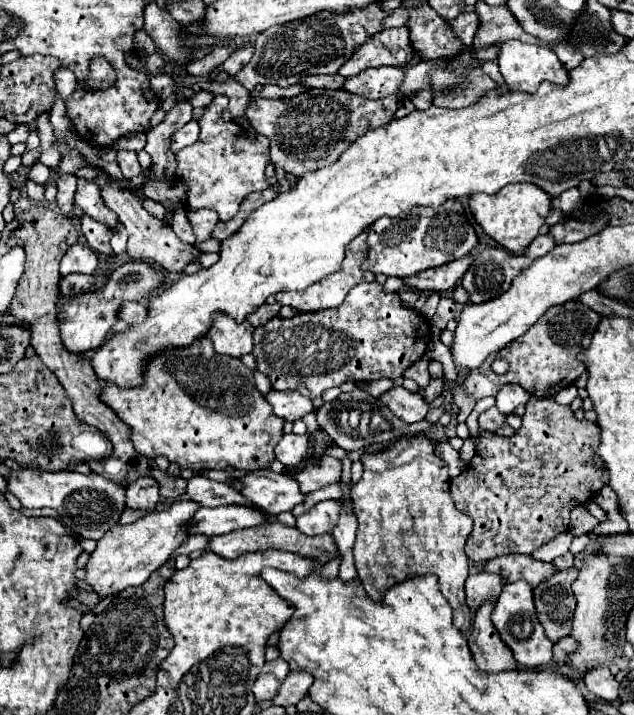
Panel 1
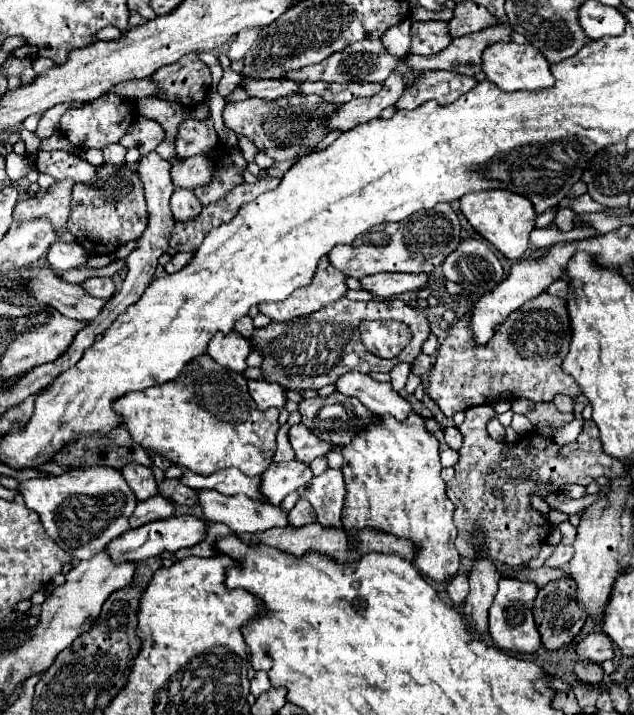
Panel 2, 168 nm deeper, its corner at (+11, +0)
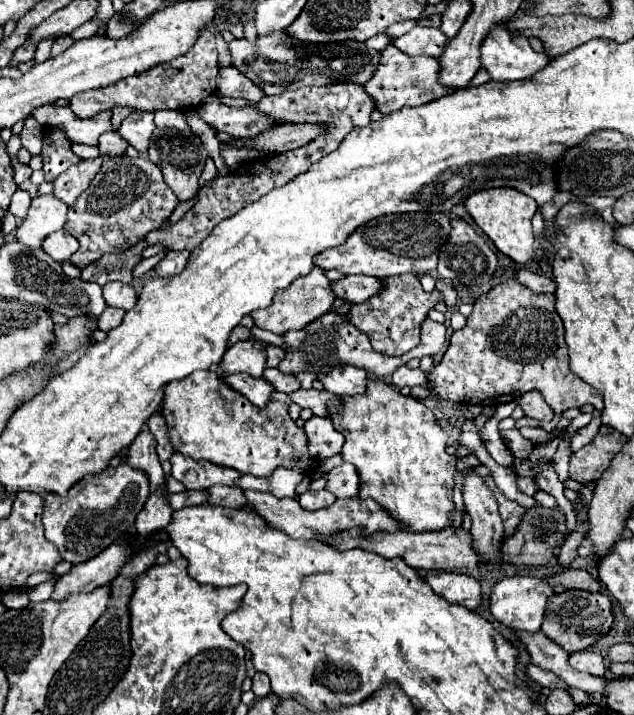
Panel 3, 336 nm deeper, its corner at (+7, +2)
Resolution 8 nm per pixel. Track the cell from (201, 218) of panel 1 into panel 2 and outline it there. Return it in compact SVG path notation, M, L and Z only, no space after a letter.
M174 188L172 192L172 214L176 220L190 220L194 216L200 214L202 204L196 200L196 194L192 190L184 190L184 188Z

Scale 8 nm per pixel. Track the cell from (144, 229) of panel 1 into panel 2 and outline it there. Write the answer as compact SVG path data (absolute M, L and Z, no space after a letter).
M40 150L36 156L36 168L40 174L48 174L56 180L74 178L76 182L90 184L96 178L96 168L92 164L88 164L80 156L60 152L60 150L54 150L54 152Z

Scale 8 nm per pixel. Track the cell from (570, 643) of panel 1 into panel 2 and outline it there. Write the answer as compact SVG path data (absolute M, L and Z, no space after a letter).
M588 634L580 644L576 644L576 652L584 660L592 660L596 664L602 664L614 658L612 640L606 634Z

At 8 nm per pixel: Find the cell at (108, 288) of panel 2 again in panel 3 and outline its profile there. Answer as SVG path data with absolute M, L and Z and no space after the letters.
M108 282L102 286L102 290L104 290L104 298L106 298L108 306L130 310L136 304L136 290L132 284Z

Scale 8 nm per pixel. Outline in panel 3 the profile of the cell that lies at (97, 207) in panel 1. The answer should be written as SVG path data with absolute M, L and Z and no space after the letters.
M128 156L106 158L92 184L68 210L64 230L80 242L80 250L70 258L70 262L82 270L104 254L128 250L142 240L146 232L168 222L176 204L176 196L164 182L160 168L152 164L148 156L138 156L136 160L130 160Z

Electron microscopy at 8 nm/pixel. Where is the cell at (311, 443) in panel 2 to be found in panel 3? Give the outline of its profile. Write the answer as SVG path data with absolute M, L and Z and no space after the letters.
M312 416L304 424L304 432L308 438L308 454L318 462L338 454L344 444L344 436L332 426L330 418Z

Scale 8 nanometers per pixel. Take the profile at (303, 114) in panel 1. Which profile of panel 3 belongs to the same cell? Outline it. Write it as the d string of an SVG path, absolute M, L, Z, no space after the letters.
M216 96L208 98L208 102L204 102L204 106L198 108L198 114L206 124L214 126L216 130L238 138L256 138L264 132L270 132L274 126L280 126L274 118L260 114L260 110L256 110L254 104L232 108L220 104Z

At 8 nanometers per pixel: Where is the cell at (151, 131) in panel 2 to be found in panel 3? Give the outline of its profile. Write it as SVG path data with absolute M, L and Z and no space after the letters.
M136 112L120 124L118 132L140 154L146 154L150 148L154 128L156 126L154 126L154 114L152 112Z

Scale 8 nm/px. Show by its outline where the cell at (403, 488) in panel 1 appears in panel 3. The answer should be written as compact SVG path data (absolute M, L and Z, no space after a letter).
M368 380L368 392L362 396L344 398L344 414L332 418L334 428L346 438L342 446L344 462L354 464L360 476L360 498L372 498L386 510L404 530L408 532L436 532L444 528L454 528L452 524L452 486L454 472L459 458L472 454L461 446L455 455L446 454L446 432L440 428L434 412L420 400L404 396L390 388L382 380Z

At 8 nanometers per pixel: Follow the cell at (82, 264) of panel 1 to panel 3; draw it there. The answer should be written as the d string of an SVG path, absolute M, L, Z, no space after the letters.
M60 230L60 232L50 234L50 236L44 240L42 250L44 250L46 254L50 254L56 262L62 264L62 262L68 262L70 256L78 250L78 240L76 240L72 234L68 234L66 230Z

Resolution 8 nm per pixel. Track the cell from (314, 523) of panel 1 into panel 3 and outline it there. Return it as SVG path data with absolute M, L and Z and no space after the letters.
M318 490L318 492L304 492L298 496L298 502L300 506L304 506L304 510L320 510L320 508L326 508L334 502L336 498L332 498L332 494L328 494L328 490Z

